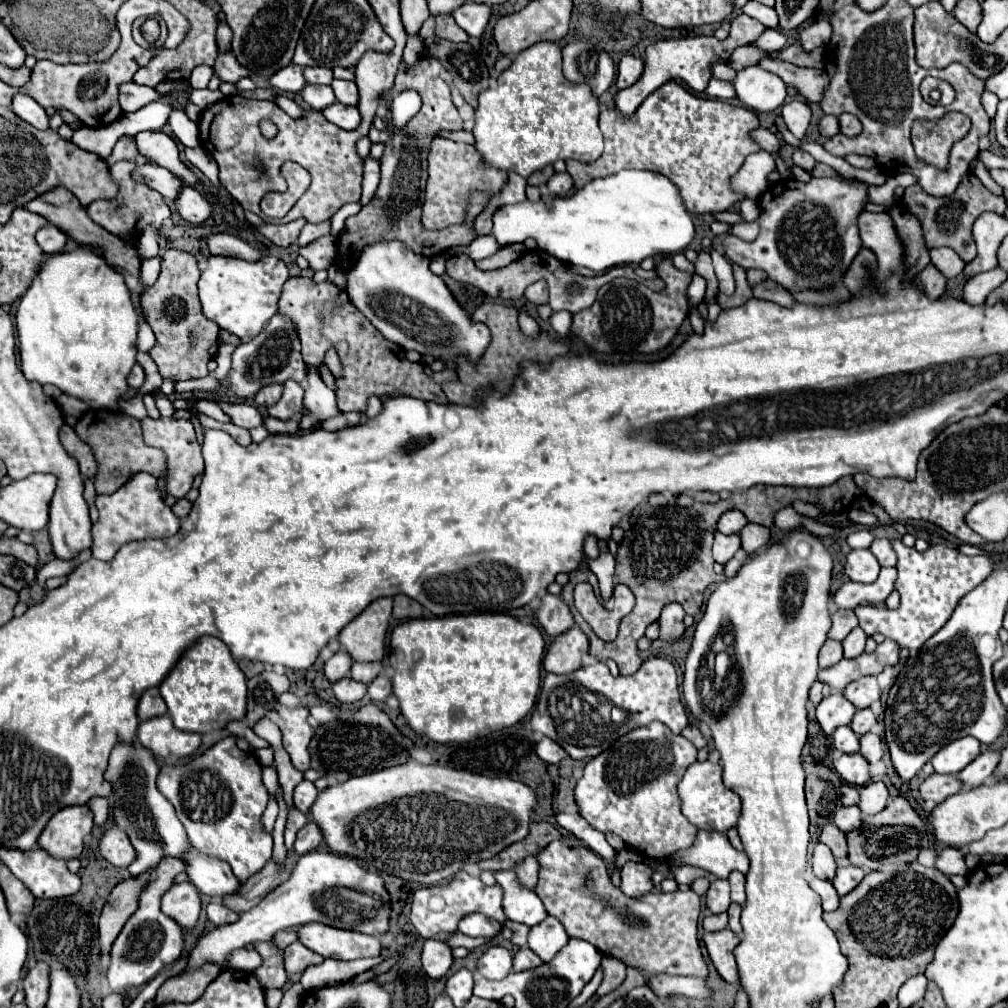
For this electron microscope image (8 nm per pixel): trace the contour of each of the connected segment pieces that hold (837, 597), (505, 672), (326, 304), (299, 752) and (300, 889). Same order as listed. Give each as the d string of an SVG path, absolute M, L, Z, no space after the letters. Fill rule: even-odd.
M881 568L881 574L873 584L847 582L833 594L833 606L853 610L859 604L883 604L893 590L895 578L897 578L895 568Z
M469 614L469 616L443 616L443 618L419 618L419 620L407 620L393 628L391 640L389 640L389 664L395 668L397 674L393 674L393 694L399 698L401 714L405 716L407 724L417 732L429 736L433 742L447 744L447 742L471 742L481 736L489 736L497 730L503 730L507 726L517 724L535 704L539 684L541 684L541 658L543 658L543 636L537 626L523 624L507 614Z
M307 276L289 278L283 286L283 294L279 300L279 314L295 324L303 346L305 364L319 366L327 348L337 348L343 364L343 378L337 378L337 404L341 412L365 412L369 396L389 398L395 394L449 404L445 392L441 390L441 382L453 382L457 380L457 374L453 374L451 370L433 372L423 362L409 362L405 350L385 340L375 330L375 326L349 302L345 291L339 290L328 280L313 284Z
M277 708L277 726L283 732L283 746L287 750L287 754L291 756L291 762L297 770L305 772L309 770L309 752L307 752L307 744L311 740L311 736L315 734L315 730L307 724L307 716L309 710L307 708Z
M311 850L299 858L289 880L269 892L253 910L243 912L233 924L225 924L203 934L189 952L185 970L197 970L205 964L215 964L225 970L229 968L227 962L235 950L255 942L271 942L279 930L297 928L309 922L321 922L363 934L381 934L389 928L389 912L389 894L378 872L359 866L357 860L349 856L333 854L329 850Z

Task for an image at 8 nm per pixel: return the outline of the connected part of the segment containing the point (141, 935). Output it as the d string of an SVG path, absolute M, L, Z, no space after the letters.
M161 858L155 874L155 882L151 882L141 896L149 896L149 904L141 906L123 926L121 934L113 942L111 948L111 964L107 970L109 988L117 994L123 994L129 988L139 988L155 978L167 962L175 962L183 950L183 930L177 926L175 920L161 912L161 894L173 884L175 876L184 872L186 864L179 858Z

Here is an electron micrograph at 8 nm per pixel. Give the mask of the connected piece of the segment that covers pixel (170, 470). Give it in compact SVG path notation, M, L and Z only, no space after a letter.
M143 418L141 420L143 426L143 440L147 446L159 448L165 458L167 458L167 472L165 472L165 492L173 498L183 498L189 490L191 484L195 480L195 476L199 476L203 472L203 458L201 458L201 446L195 438L195 428L189 420L181 420L181 418Z

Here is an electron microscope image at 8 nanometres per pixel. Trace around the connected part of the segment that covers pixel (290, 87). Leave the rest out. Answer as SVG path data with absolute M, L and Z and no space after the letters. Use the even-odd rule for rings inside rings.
M289 64L281 68L277 74L269 78L269 84L279 92L299 92L305 86L303 68L297 64Z

